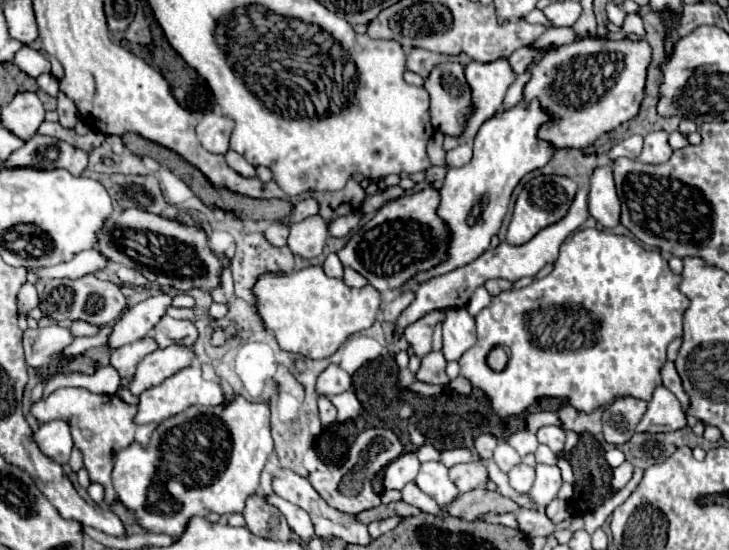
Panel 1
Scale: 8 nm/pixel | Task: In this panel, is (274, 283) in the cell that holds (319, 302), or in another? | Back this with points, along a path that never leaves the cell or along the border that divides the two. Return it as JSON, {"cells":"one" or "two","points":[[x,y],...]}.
{"cells":"one","points":[[296,296]]}

